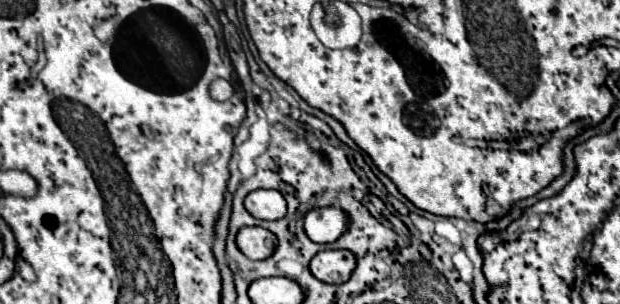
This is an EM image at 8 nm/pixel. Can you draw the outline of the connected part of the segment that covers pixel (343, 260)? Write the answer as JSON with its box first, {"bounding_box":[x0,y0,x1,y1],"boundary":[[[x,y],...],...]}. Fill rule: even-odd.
{"bounding_box":[310,250,354,284],"boundary":[[[324,250],[310,260],[314,278],[326,284],[342,284],[354,270],[354,254],[346,250]]]}

